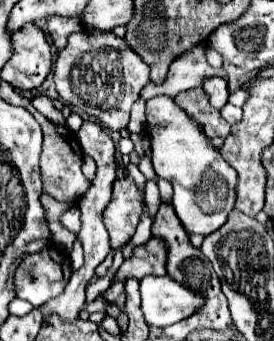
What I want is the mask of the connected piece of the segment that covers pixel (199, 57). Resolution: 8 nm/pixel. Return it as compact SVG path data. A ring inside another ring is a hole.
M195 52L195 56L183 56L183 60L175 60L169 68L169 74L163 84L149 82L141 90L141 98L149 100L157 94L167 94L175 98L179 92L191 90L195 86L201 86L207 78L223 78L227 80L227 72L223 68L211 68L205 60L205 52Z

